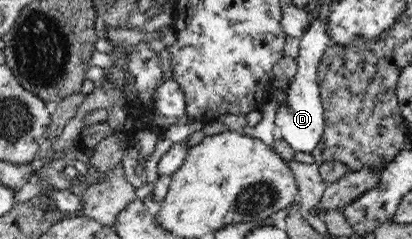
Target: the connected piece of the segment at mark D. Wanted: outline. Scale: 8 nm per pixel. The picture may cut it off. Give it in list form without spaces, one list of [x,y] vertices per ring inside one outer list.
[[[318,18],[312,22],[306,32],[300,37],[299,54],[295,59],[298,72],[294,76],[294,82],[284,89],[286,102],[280,103],[276,111],[276,133],[288,142],[296,151],[311,153],[315,146],[322,140],[326,120],[324,119],[323,101],[319,88],[319,66],[326,49],[330,45],[327,33],[327,18]]]

